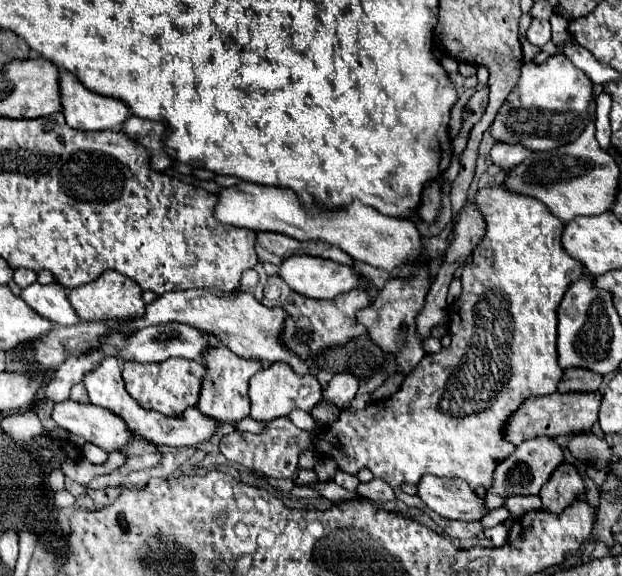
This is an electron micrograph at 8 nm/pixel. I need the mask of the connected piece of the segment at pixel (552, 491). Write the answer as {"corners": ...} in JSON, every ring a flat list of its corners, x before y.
{"corners":[[560,463,548,483,542,487,542,511,562,513,572,501,584,497,582,475,570,463]]}

